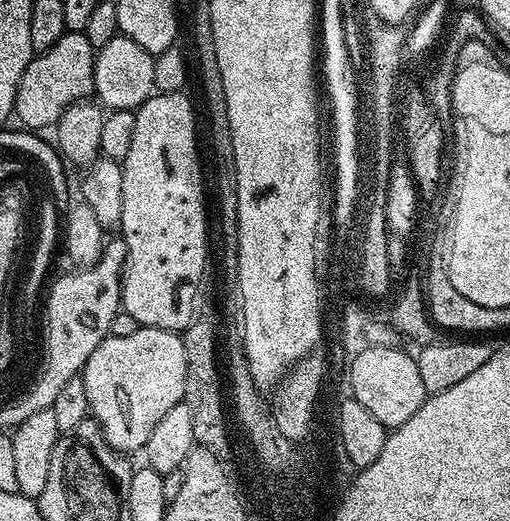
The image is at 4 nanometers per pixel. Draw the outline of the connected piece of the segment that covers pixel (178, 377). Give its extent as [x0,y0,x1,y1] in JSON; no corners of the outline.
[83,327,186,453]

